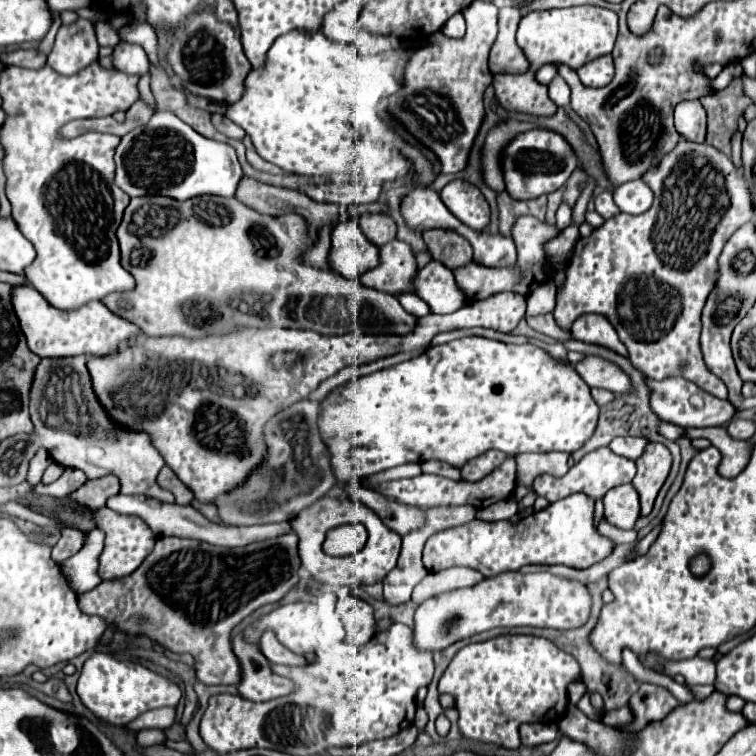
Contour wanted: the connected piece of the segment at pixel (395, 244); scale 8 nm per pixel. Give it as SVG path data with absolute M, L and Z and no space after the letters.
M394 239L380 247L380 265L376 269L366 271L360 277L360 283L364 287L372 287L398 297L402 293L414 291L412 283L416 273L418 265L414 251L408 243Z

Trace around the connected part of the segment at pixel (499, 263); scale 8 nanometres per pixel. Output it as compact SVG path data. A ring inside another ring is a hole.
M462 225L462 235L470 241L476 263L486 267L510 267L516 263L516 247L510 237L478 233L466 225Z

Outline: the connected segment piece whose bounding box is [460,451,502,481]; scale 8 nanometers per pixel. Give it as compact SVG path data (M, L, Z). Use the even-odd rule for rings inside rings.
M488 451L486 455L480 455L474 459L474 463L466 463L462 467L462 481L480 481L488 473L494 471L494 455L502 455L502 451Z

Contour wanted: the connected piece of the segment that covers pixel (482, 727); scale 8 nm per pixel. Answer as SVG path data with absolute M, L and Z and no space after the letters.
M500 635L482 643L468 643L462 647L452 661L448 663L444 675L438 681L440 693L450 693L456 699L456 709L460 713L458 725L464 737L476 739L482 743L494 743L504 749L520 747L518 727L522 723L536 723L536 721L552 721L556 723L568 705L566 687L580 677L578 661L558 649L544 637L534 635Z

